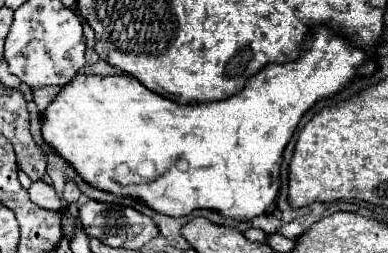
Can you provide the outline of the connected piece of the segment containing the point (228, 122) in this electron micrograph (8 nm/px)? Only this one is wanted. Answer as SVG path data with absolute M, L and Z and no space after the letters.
M314 25L304 37L296 61L266 65L260 73L248 79L246 87L238 95L230 99L188 105L152 93L132 75L76 75L68 85L64 85L54 103L46 107L42 137L80 173L82 179L98 189L112 191L114 195L138 197L150 209L170 217L184 217L194 209L214 209L226 217L248 221L266 213L274 203L282 151L292 139L302 115L320 99L328 99L348 87L356 77L356 67L360 67L368 57L370 55L364 49L354 47L334 29Z

